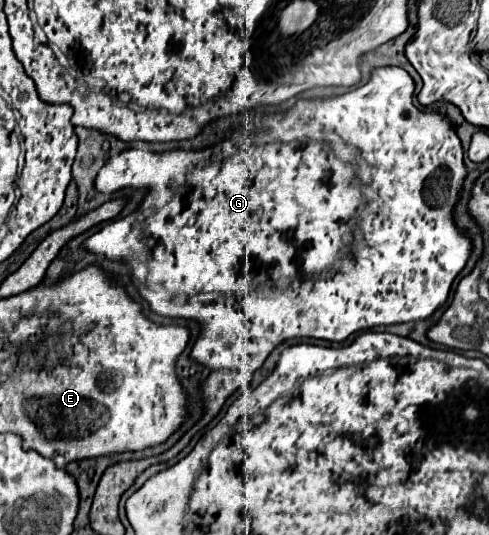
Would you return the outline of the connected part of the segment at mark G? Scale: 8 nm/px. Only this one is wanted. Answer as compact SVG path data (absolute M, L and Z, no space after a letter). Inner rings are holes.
M380 66L380 68L374 68L374 70L372 70L372 76L370 76L370 80L368 80L364 86L360 86L360 88L356 88L354 92L346 92L346 94L340 94L340 96L332 96L332 98L312 100L299 99L293 108L287 110L289 112L265 114L265 128L269 128L265 129L265 146L260 146L260 144L252 142L252 144L250 144L250 148L246 150L249 136L246 134L244 129L242 129L222 140L220 144L214 144L214 146L210 146L210 148L202 148L202 150L182 150L182 148L178 148L178 150L156 153L148 152L148 150L140 150L140 148L126 148L126 150L118 152L116 156L110 156L110 158L104 162L104 166L100 168L100 172L96 174L96 180L94 180L94 186L96 186L96 190L98 190L98 192L104 192L104 194L112 194L112 192L116 192L116 190L124 190L124 188L145 188L147 190L147 194L144 198L144 202L141 203L138 210L134 211L127 217L118 218L115 221L108 222L104 228L102 228L99 232L96 232L94 236L90 236L88 240L84 240L80 248L82 248L82 250L86 250L86 252L90 252L90 254L104 256L104 258L108 258L108 260L113 259L120 260L120 262L128 262L130 268L132 269L132 281L136 287L145 284L145 280L146 286L160 284L162 288L138 288L138 292L140 292L140 296L142 296L142 298L148 302L148 306L150 306L150 310L152 310L152 312L156 312L156 314L160 314L160 316L168 316L168 318L190 318L190 320L200 323L200 328L202 328L202 330L200 330L200 336L198 336L198 340L196 340L196 342L194 342L194 346L192 346L190 360L194 360L194 362L198 362L198 364L206 366L208 370L246 370L246 372L250 372L250 374L252 374L254 370L258 370L258 368L264 364L264 360L268 358L268 354L270 354L270 352L272 352L272 350L274 350L274 348L276 348L280 342L284 342L284 340L290 340L290 338L320 338L320 340L330 340L330 342L342 342L342 340L346 340L350 334L354 334L354 332L360 332L360 330L368 330L368 328L374 328L374 326L388 326L388 324L402 324L402 322L418 322L418 320L426 320L426 318L430 318L430 316L432 316L432 314L434 314L438 308L442 308L442 306L446 304L446 300L448 300L448 294L450 294L450 286L452 286L454 278L460 274L460 270L466 266L466 262L468 262L468 258L470 258L470 254L472 254L472 238L470 238L470 234L468 234L466 230L458 228L458 226L456 226L456 222L454 222L454 208L456 208L456 204L458 204L458 200L460 200L460 194L462 194L462 188L464 188L464 178L466 178L466 166L464 166L464 150L462 150L462 142L460 142L460 138L458 138L458 134L456 134L456 126L454 126L454 124L448 120L448 116L446 116L446 114L442 114L442 112L436 112L436 110L418 110L418 108L414 106L414 102L412 102L414 82L412 82L410 74L408 74L404 68L398 68L398 66ZM355 148L360 148L360 155L355 155ZM348 251L350 251L351 255L354 257L352 262L348 262L346 258L342 258L342 252ZM168 292L170 292L170 294L172 294L172 296L174 296L178 302L186 302L188 298L192 298L192 296L200 296L200 294L207 295L202 296L202 299L205 300L202 300L199 297L198 300L190 300L188 304L176 304L176 300L172 300L172 296L168 296Z

